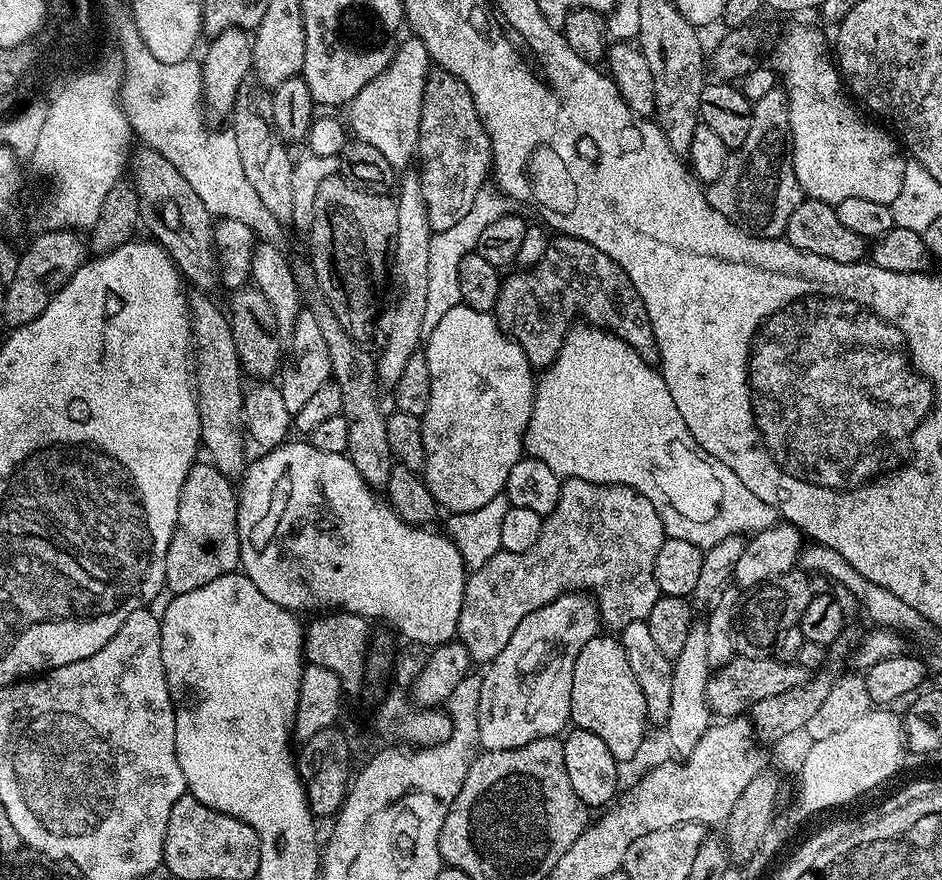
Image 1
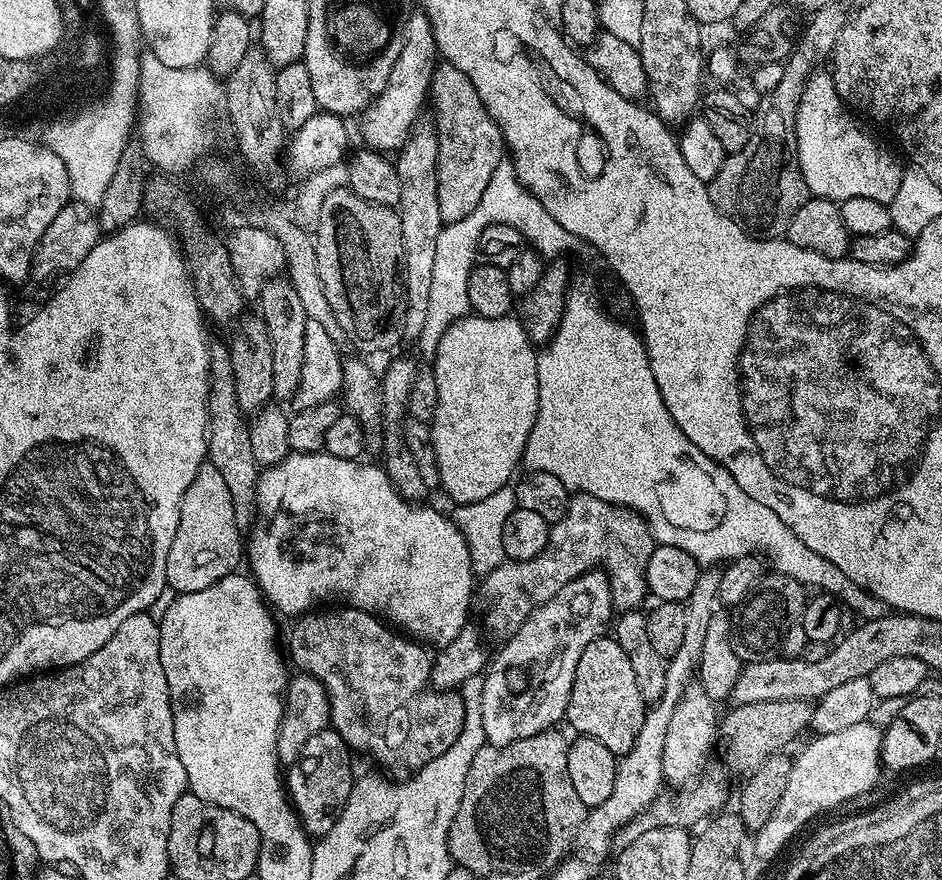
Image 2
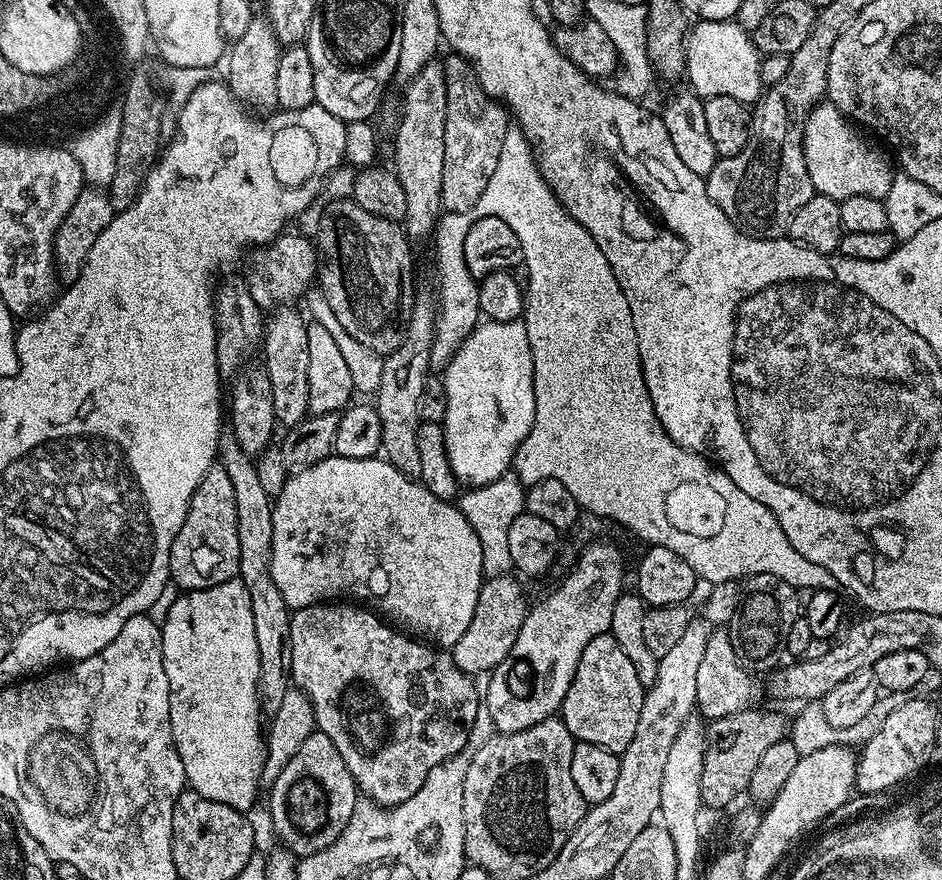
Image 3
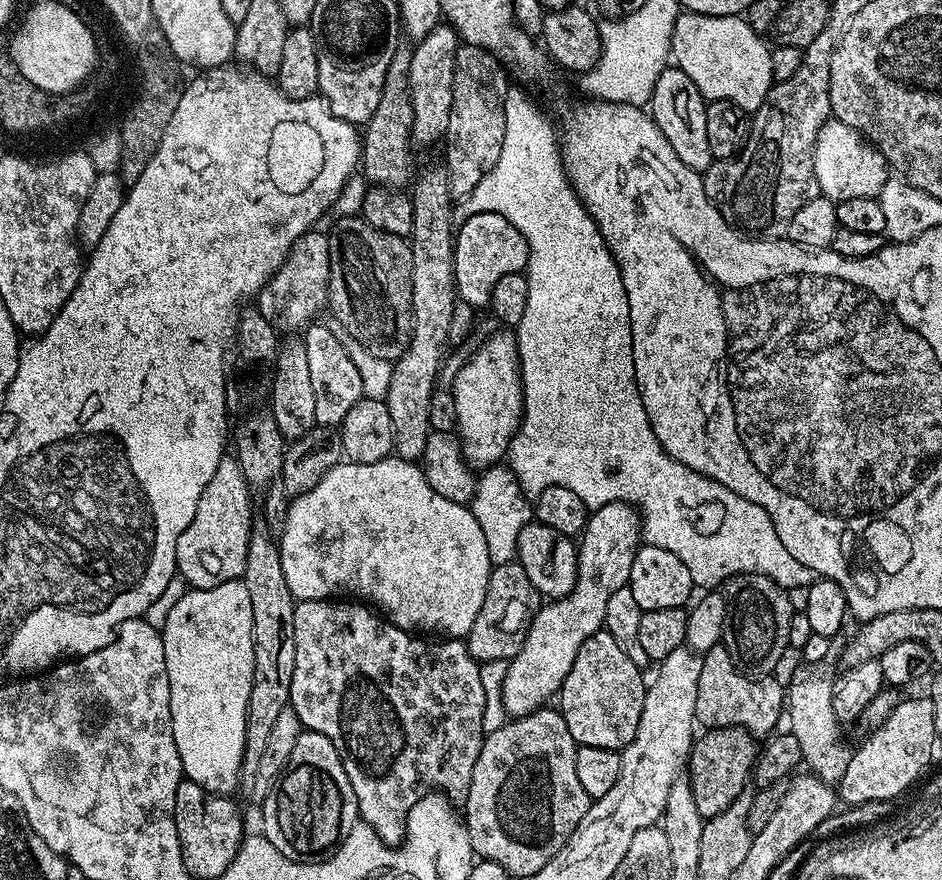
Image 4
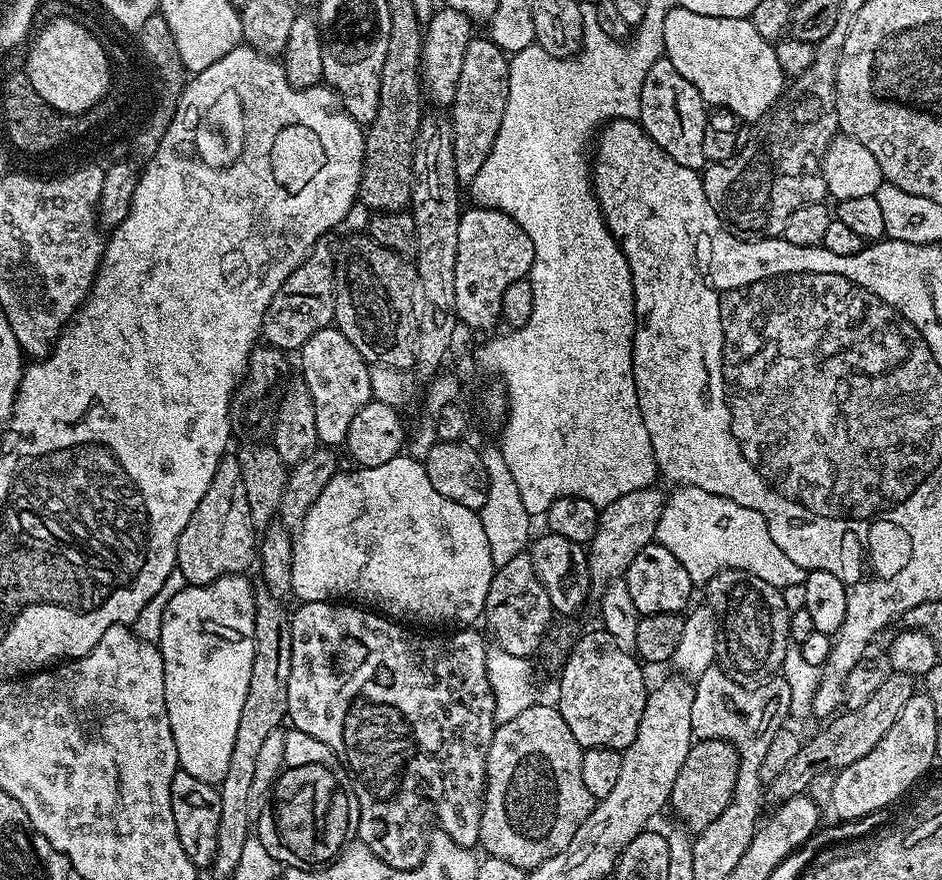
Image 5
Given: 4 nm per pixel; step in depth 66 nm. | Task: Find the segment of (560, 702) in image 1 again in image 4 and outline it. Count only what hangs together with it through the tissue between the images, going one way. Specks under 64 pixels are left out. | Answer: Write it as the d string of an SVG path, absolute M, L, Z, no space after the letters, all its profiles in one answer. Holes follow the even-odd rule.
M622 502L610 503L595 509L589 515L584 531L578 540L576 557L578 558L578 578L568 596L560 600L545 603L536 612L530 630L526 634L526 642L522 642L522 652L508 664L505 680L502 682L501 694L509 717L525 716L536 709L545 707L548 700L557 695L566 678L570 674L570 666L574 666L574 658L578 658L578 650L586 638L601 631L606 618L606 605L618 590L628 587L630 566L634 566L636 549L642 544L642 521L640 513L633 505Z

